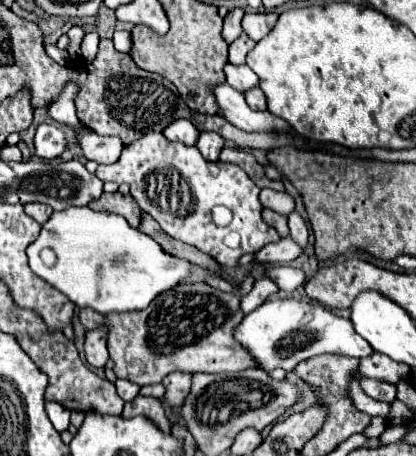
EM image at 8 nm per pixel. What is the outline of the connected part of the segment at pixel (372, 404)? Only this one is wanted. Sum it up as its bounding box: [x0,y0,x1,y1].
[349,371,389,417]

